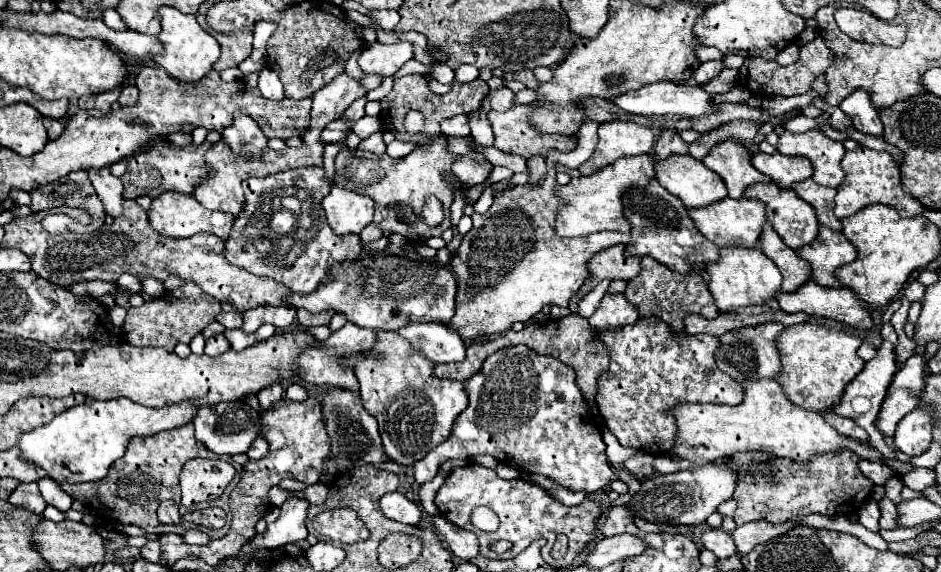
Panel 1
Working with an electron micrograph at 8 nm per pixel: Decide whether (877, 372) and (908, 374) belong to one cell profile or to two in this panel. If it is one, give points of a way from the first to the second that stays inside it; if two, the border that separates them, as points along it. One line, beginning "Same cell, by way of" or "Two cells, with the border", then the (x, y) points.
Two cells, with the border (884, 437), (875, 427), (875, 419), (878, 417), (879, 409), (887, 394), (887, 389), (895, 373), (898, 371), (899, 365)

